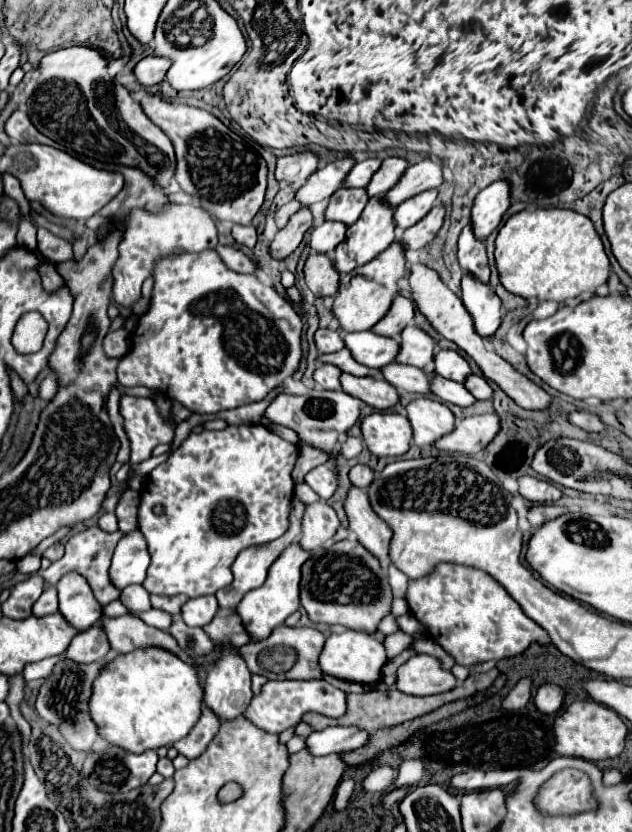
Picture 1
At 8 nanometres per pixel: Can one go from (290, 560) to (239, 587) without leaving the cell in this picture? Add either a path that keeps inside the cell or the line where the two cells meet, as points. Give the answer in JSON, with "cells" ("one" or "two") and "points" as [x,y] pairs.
{"cells":"two","points":[[233,611],[238,602],[250,590],[255,590],[266,582],[272,564],[280,558],[285,547],[290,546],[290,544],[296,541]]}

